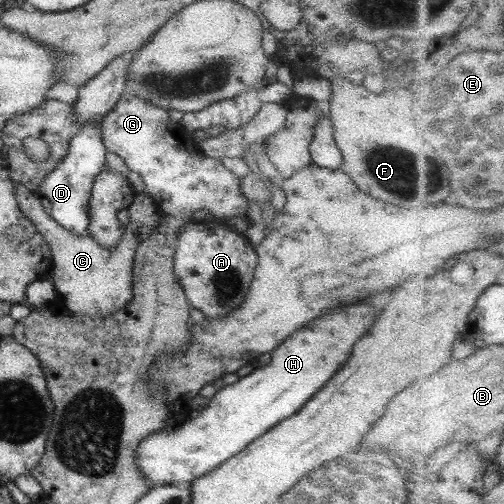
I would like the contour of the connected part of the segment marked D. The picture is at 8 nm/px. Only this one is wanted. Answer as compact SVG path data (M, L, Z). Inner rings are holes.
M100 120L83 123L77 126L76 133L71 137L67 155L40 183L38 199L42 209L60 227L77 236L85 235L89 222L88 200L93 179L104 168L106 148L101 140Z

